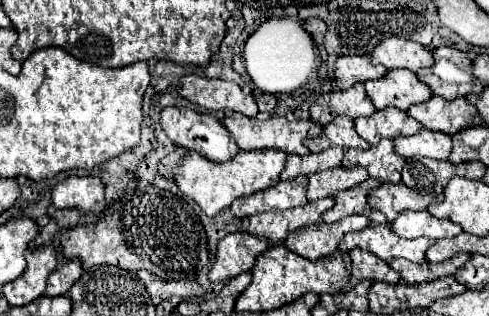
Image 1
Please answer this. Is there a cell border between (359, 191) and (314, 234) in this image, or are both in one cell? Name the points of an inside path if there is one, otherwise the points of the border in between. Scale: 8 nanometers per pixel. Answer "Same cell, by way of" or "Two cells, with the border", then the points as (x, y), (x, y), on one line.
Two cells, with the border (323, 220), (328, 223), (336, 223), (336, 221), (344, 219), (344, 217), (349, 217), (355, 214), (365, 215), (366, 217), (368, 217)

